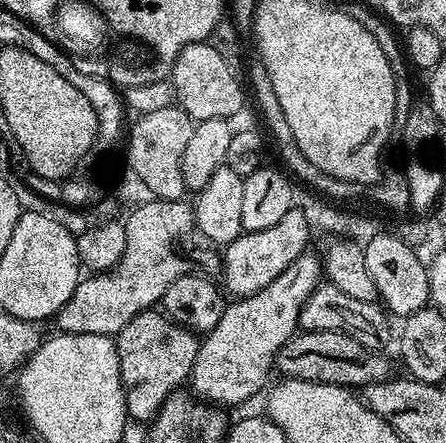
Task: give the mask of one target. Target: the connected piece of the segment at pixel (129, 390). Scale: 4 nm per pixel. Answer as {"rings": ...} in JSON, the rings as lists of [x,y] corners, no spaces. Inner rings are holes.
{"rings":[[[150,308],[130,319],[114,338],[114,343],[128,418],[132,422],[150,423],[155,420],[165,399],[182,386],[179,385],[182,381],[184,384],[190,378],[200,338],[192,330],[171,320],[166,313]]]}

